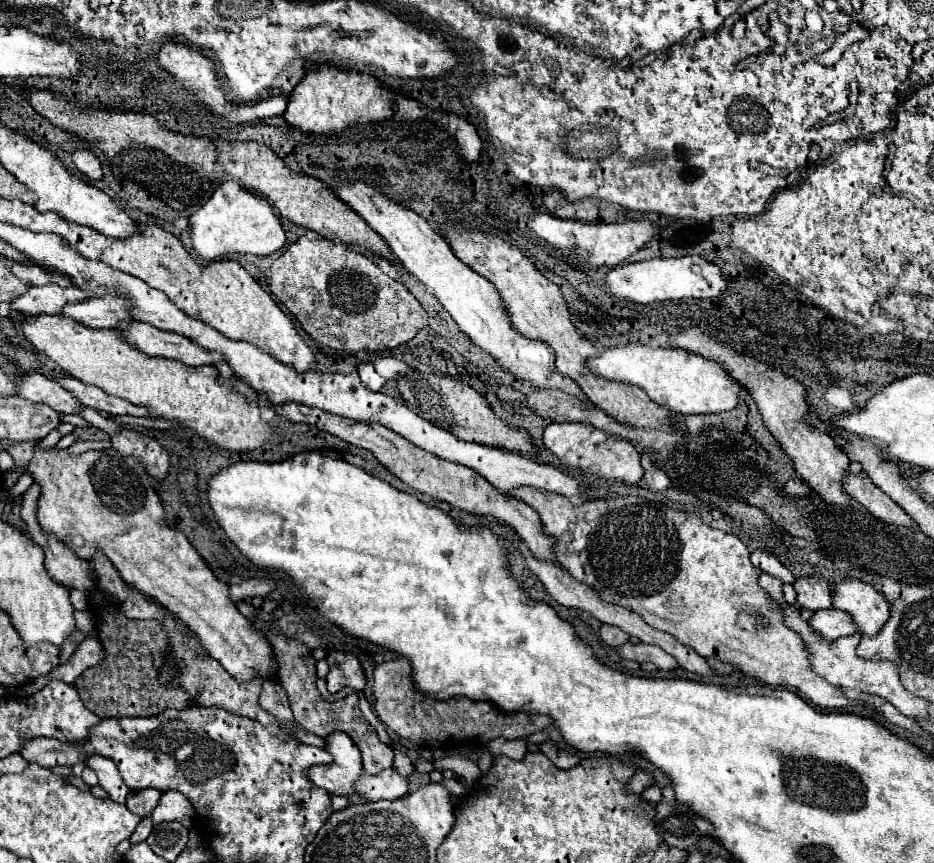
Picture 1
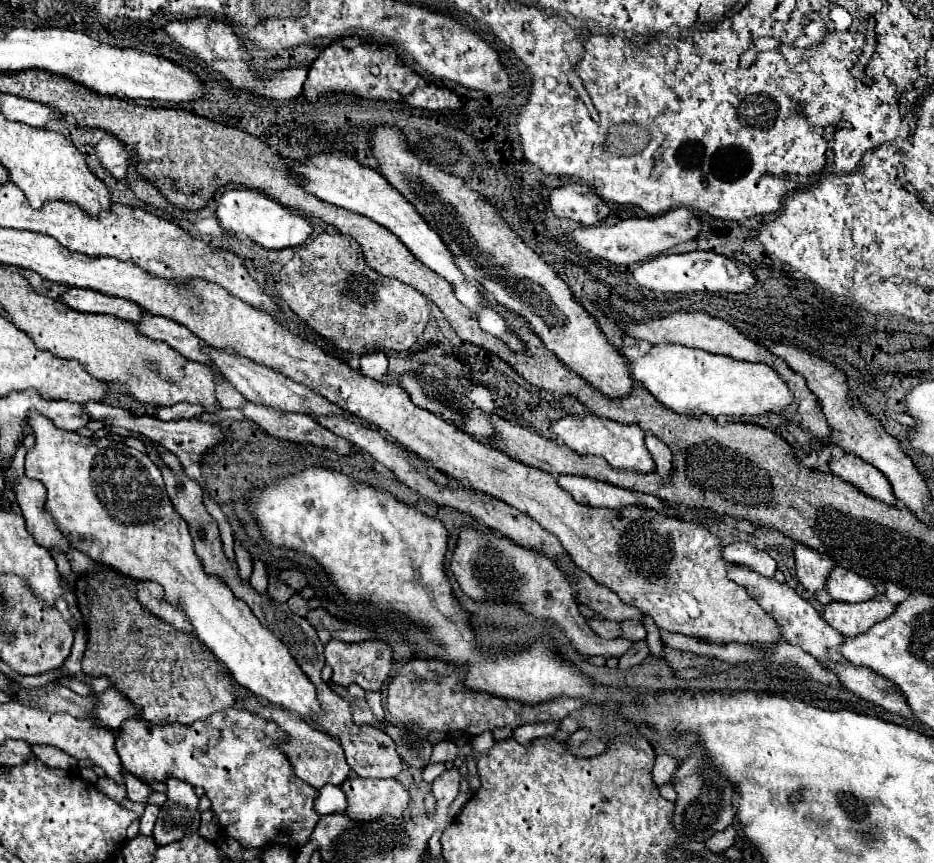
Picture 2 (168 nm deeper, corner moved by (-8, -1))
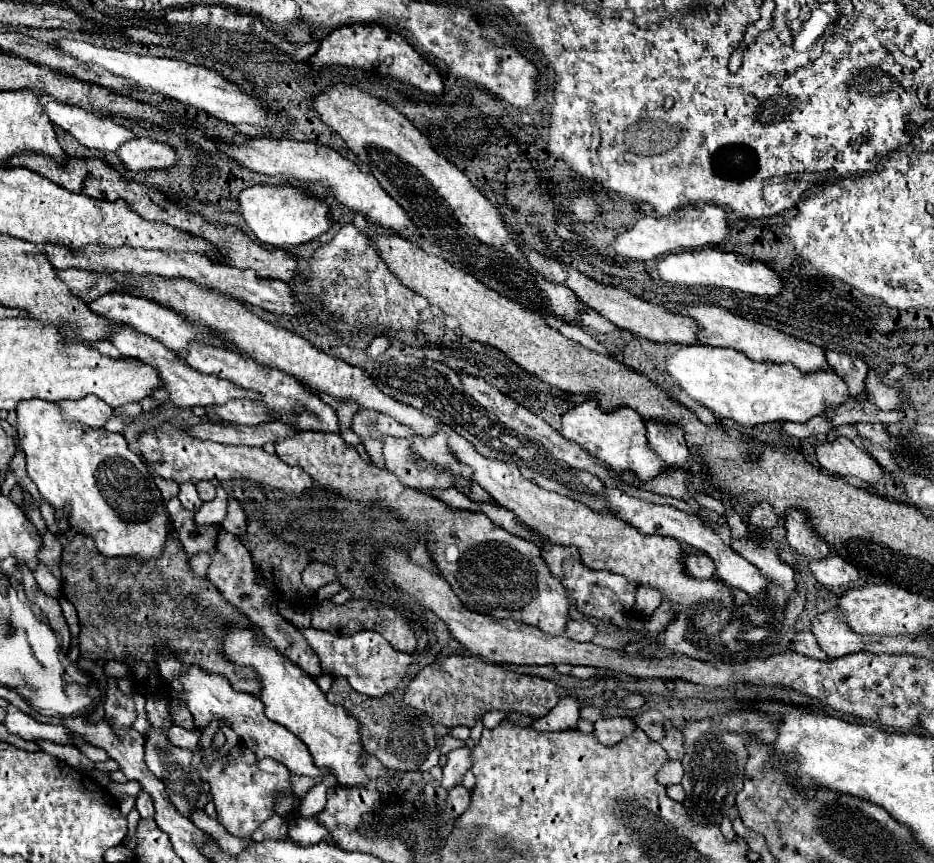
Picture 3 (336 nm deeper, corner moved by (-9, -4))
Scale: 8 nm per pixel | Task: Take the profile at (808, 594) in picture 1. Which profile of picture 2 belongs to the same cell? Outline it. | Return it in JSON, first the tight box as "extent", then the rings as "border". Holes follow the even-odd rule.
{"extent":[794,544,834,596],"border":[[[796,544],[794,558],[796,558],[796,578],[798,578],[798,582],[812,596],[816,596],[820,590],[826,590],[826,578],[830,576],[834,562],[828,556],[818,554],[816,550],[812,550],[804,544]]]}

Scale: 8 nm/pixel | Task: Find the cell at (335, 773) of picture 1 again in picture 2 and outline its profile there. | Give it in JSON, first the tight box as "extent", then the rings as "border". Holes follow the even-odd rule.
{"extent":[244,698,352,788],"border":[[[254,698],[244,700],[244,706],[250,712],[256,712],[256,714],[260,714],[266,720],[274,720],[282,730],[286,730],[288,740],[280,748],[288,754],[288,758],[292,762],[292,768],[294,768],[294,772],[296,772],[298,778],[302,778],[304,782],[308,782],[314,788],[322,788],[326,784],[342,786],[348,780],[348,774],[352,772],[352,768],[348,766],[344,750],[342,750],[342,746],[340,746],[340,742],[336,738],[332,738],[330,734],[324,734],[324,732],[312,728],[302,718],[296,718],[294,714],[288,714],[288,712],[284,712],[280,708],[272,708],[272,710],[260,708],[260,704]]]}

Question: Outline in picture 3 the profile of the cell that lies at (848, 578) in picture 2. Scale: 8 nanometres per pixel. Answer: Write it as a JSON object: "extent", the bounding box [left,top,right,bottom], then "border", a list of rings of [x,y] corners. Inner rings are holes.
{"extent":[809,555,859,591],"border":[[[829,555],[829,559],[813,559],[809,561],[809,569],[819,583],[835,591],[847,589],[849,583],[859,579],[857,569],[849,565],[845,559],[841,559],[839,555]]]}

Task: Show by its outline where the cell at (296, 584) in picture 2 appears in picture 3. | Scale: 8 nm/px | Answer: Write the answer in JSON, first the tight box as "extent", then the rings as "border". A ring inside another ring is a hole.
{"extent":[303,563,337,591],"border":[[[309,563],[309,567],[303,571],[303,583],[311,589],[317,591],[319,587],[337,581],[337,569],[329,563]]]}

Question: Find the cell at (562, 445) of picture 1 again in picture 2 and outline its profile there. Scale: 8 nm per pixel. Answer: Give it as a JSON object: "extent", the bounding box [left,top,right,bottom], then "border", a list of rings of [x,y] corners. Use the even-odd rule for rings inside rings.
{"extent":[554,416,654,474],"border":[[[568,416],[558,420],[554,426],[556,438],[566,444],[576,454],[594,454],[604,458],[612,468],[618,470],[634,470],[640,474],[648,474],[654,470],[654,460],[644,446],[644,430],[636,424],[620,424],[614,420],[604,420],[598,416]]]}

